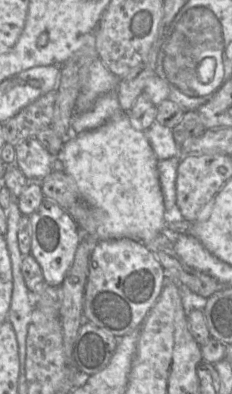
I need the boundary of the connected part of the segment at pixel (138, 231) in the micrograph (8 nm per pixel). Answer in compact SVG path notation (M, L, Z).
M128 112L115 114L96 129L69 135L56 159L63 170L75 180L88 204L86 216L74 219L85 237L97 241L130 238L143 243L164 230L165 206L157 170L158 161L144 131L132 125Z

